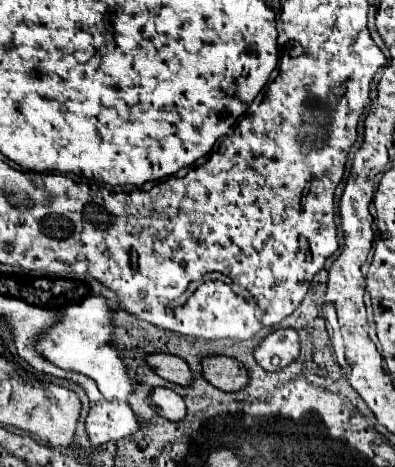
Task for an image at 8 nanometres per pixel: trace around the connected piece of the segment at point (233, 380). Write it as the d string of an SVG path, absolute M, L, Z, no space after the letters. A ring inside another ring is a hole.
M208 355L202 361L204 379L222 391L240 391L248 385L248 373L232 357Z

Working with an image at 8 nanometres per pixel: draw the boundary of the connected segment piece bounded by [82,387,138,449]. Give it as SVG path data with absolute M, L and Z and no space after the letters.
M82 387L88 393L90 411L86 417L86 433L92 449L110 439L122 439L138 431L138 419L128 403L112 403L104 399L98 387Z

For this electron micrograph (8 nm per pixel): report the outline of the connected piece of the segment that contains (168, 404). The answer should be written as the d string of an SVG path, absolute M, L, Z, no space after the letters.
M156 387L150 391L150 405L158 415L170 421L180 421L186 415L186 405L180 395L166 387Z

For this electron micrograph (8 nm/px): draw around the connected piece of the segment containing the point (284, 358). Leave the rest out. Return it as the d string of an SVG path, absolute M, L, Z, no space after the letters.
M276 329L254 349L256 363L266 371L278 371L290 365L300 353L298 333L294 329Z

